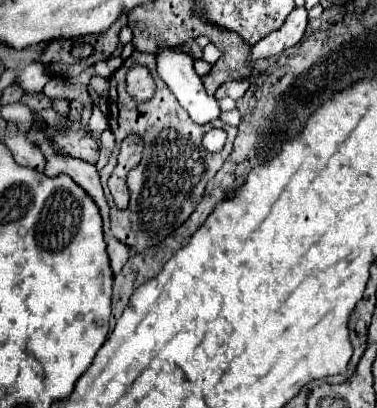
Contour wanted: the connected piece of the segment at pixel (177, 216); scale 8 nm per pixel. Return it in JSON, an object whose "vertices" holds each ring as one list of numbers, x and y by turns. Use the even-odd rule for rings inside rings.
{"vertices":[[138,50,128,60,124,60,120,70,116,70,110,76,108,104,110,104,110,132,114,134,114,140,116,140,114,148,120,148,120,142,130,134,140,134,144,142,142,160,134,170,130,170,126,180,130,190,128,208,118,210,110,194,106,194,110,204,110,234,116,240,122,240,126,246,130,246,134,252,144,252,146,248,152,248,156,244,156,238,170,236,170,232,180,228,194,212,196,204,204,196,206,184,216,176,216,172,230,156,232,142,236,138,236,128,226,126,220,120,214,124,196,126,186,116,186,110,180,108,174,94,164,86,162,78,158,76,156,54,138,52],[132,64,148,66,158,86,154,98,144,104,138,104,126,92,124,74,126,74,126,68,130,68],[212,128,220,128,228,134,228,140,220,152,208,152,206,148,202,148,202,136]]}

